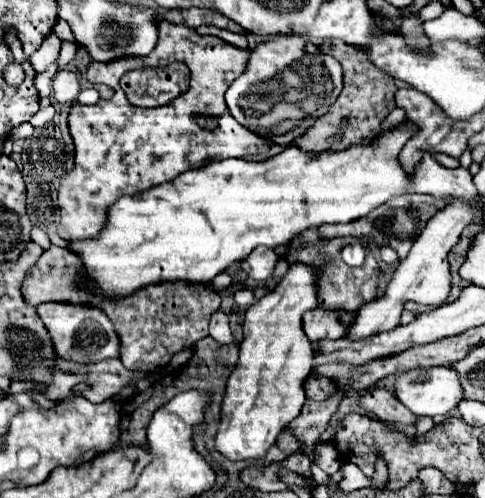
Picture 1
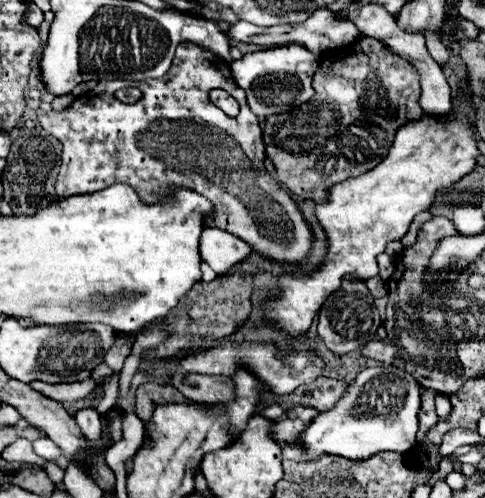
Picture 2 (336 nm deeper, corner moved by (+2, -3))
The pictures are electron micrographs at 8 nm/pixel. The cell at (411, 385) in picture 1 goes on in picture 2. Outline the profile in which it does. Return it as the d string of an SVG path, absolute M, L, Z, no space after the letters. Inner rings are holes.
M394 366L366 368L348 386L348 394L344 394L332 410L320 412L310 422L308 430L304 430L302 436L298 436L298 446L306 452L302 460L318 460L324 454L342 456L346 460L368 460L370 456L386 450L404 454L416 444L418 410L420 386L408 372ZM358 408L398 408L398 414L360 414Z

